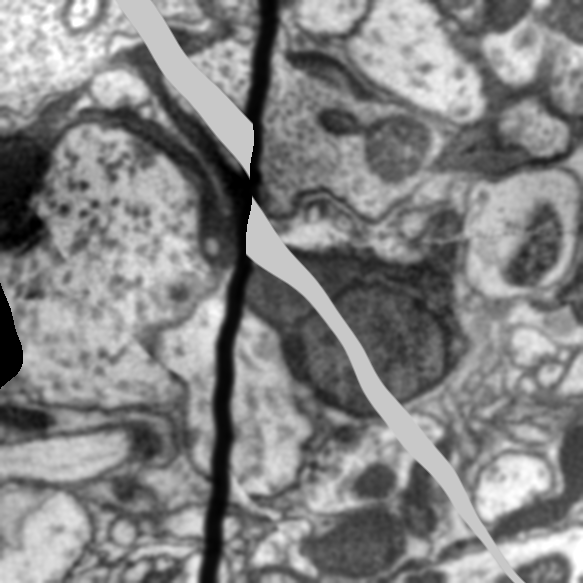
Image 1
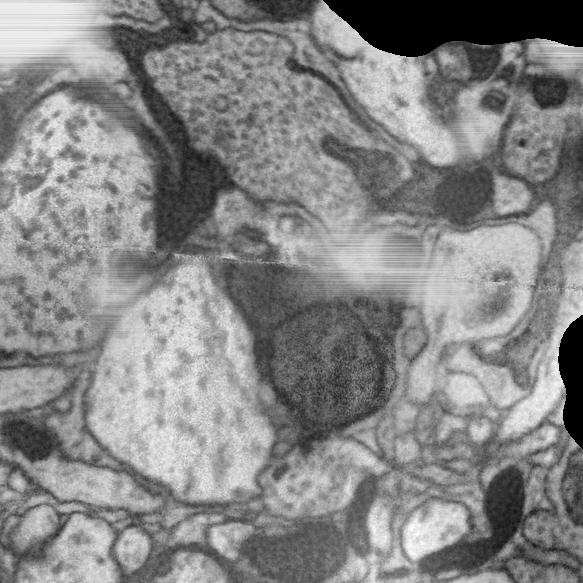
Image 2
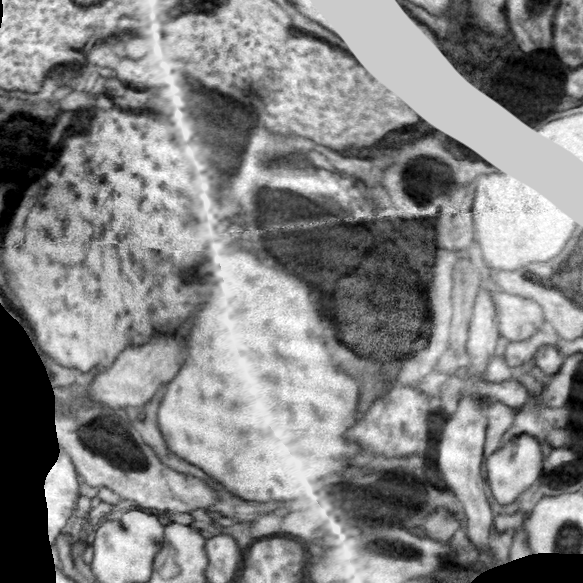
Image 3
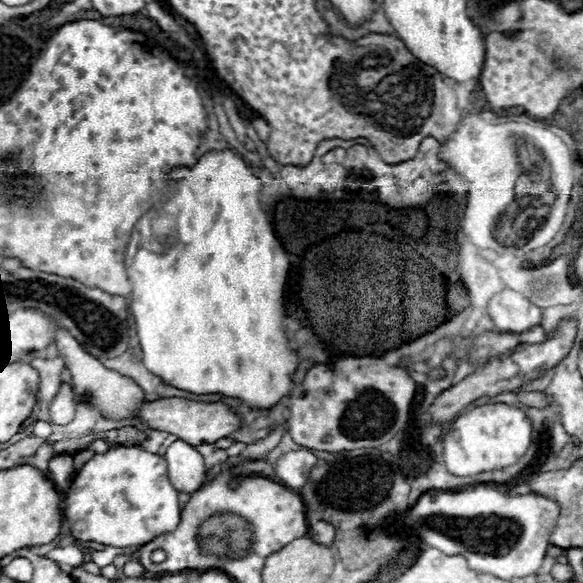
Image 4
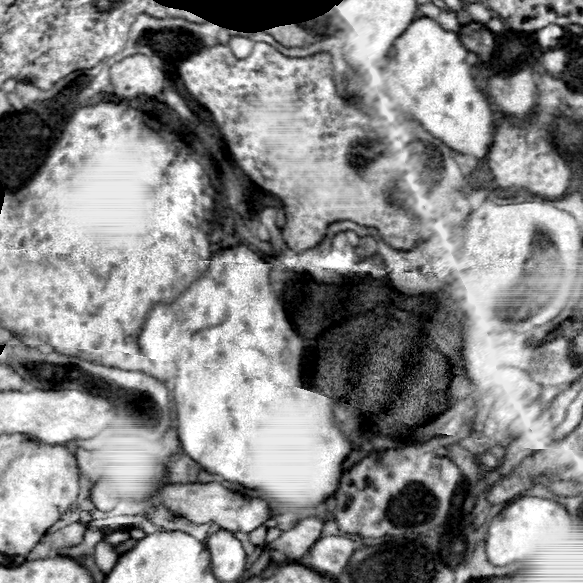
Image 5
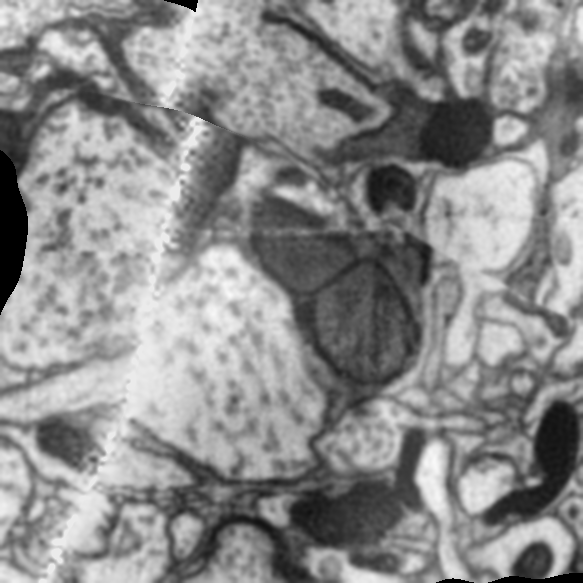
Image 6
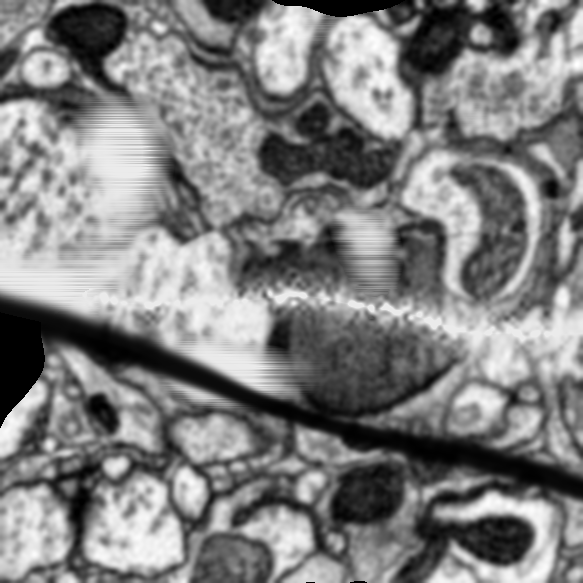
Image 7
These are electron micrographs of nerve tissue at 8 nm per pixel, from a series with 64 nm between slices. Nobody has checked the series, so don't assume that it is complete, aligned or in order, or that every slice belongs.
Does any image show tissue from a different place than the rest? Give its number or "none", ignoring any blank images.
none

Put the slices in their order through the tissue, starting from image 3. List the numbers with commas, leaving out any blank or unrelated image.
3, 6, 2, 1, 5, 4, 7

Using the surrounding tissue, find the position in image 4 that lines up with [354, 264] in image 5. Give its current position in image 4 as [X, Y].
[340, 178]

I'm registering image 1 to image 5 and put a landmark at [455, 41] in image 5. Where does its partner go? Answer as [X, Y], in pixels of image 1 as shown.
[434, 10]

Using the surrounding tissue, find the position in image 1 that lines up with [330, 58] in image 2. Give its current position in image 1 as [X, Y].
[324, 34]

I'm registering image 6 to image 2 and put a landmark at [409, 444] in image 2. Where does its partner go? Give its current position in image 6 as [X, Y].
[455, 400]

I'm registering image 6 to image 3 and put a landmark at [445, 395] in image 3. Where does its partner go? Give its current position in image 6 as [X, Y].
[418, 413]

